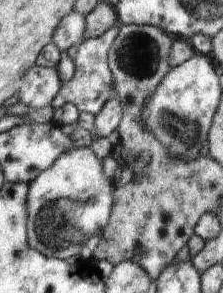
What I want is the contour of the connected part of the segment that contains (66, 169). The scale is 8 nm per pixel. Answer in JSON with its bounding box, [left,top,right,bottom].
[27,147,114,260]

